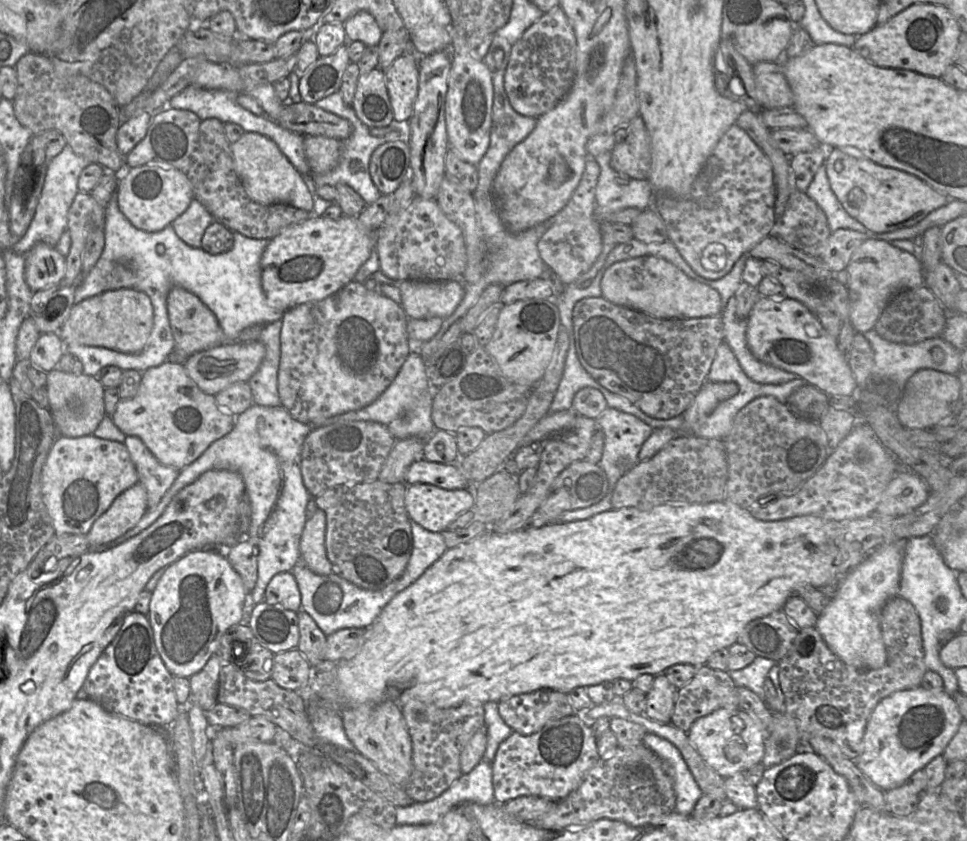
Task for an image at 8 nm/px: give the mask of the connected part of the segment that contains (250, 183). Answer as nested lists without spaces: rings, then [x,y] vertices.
[[[245,132],[231,144],[234,167],[248,197],[259,204],[286,203],[313,211],[313,198],[302,175],[281,152],[277,144],[262,134]]]

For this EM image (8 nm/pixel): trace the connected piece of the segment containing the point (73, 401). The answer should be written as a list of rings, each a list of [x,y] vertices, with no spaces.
[[[57,368],[47,373],[46,391],[49,410],[59,435],[81,437],[92,435],[104,416],[104,389],[97,377],[82,374],[71,374]]]

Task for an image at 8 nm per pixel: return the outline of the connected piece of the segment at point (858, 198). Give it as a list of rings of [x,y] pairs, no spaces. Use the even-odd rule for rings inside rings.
[[[853,147],[829,148],[824,165],[830,187],[845,211],[872,235],[914,226],[949,201],[945,194],[918,177],[879,165],[860,155]],[[837,160],[843,163],[841,172],[834,168]]]

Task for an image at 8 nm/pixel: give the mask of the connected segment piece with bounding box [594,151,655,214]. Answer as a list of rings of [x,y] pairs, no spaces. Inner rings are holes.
[[[612,151],[604,152],[595,161],[600,167],[596,187],[596,209],[610,213],[626,208],[645,210],[653,207],[654,190],[648,180],[630,178],[610,165]]]

